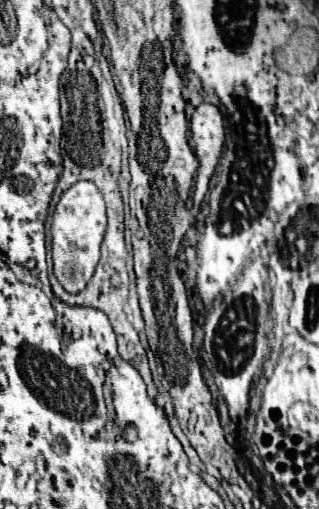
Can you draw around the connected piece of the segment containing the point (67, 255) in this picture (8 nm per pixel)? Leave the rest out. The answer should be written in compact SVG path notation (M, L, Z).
M77 181L69 191L61 195L51 225L51 237L53 237L51 253L53 253L53 273L67 293L73 295L81 293L89 283L89 279L93 277L101 257L99 247L105 235L105 227L107 227L105 201L95 183Z

